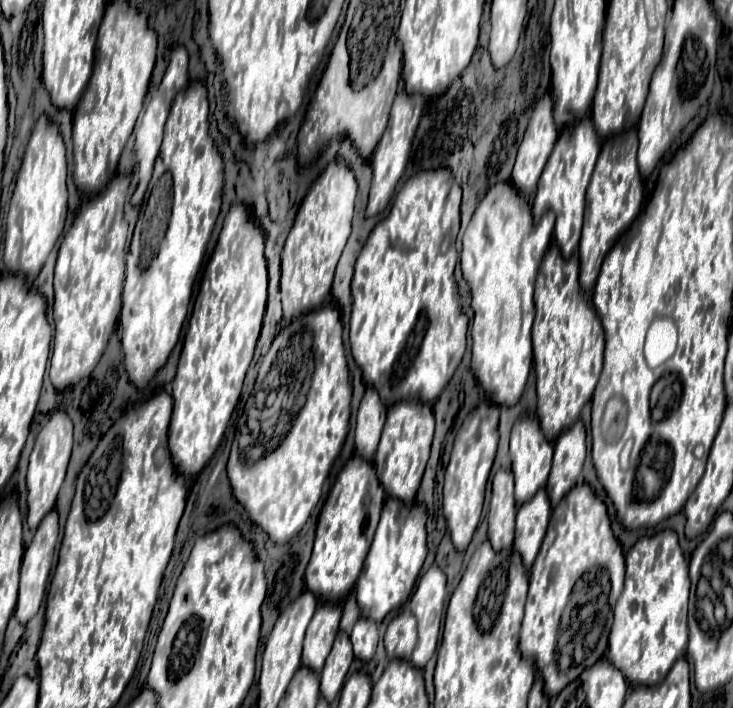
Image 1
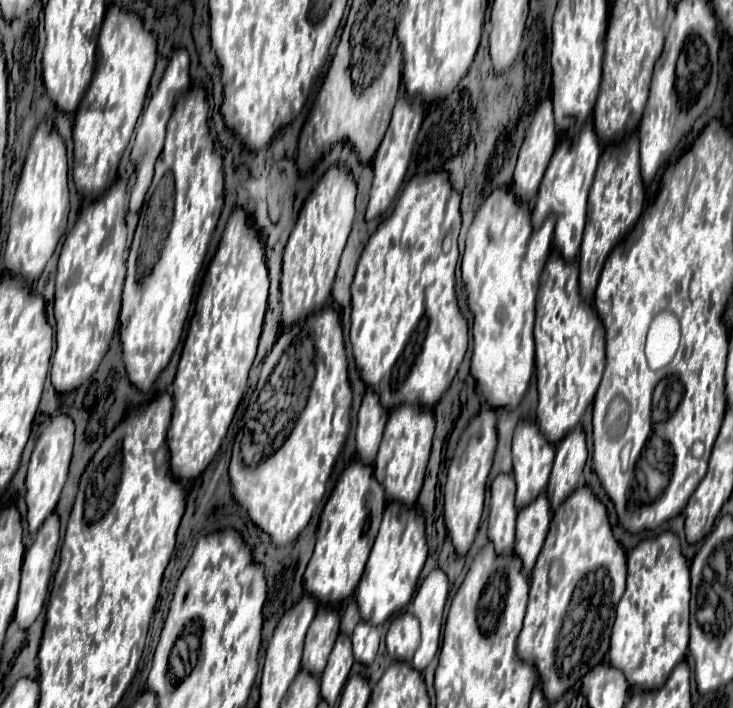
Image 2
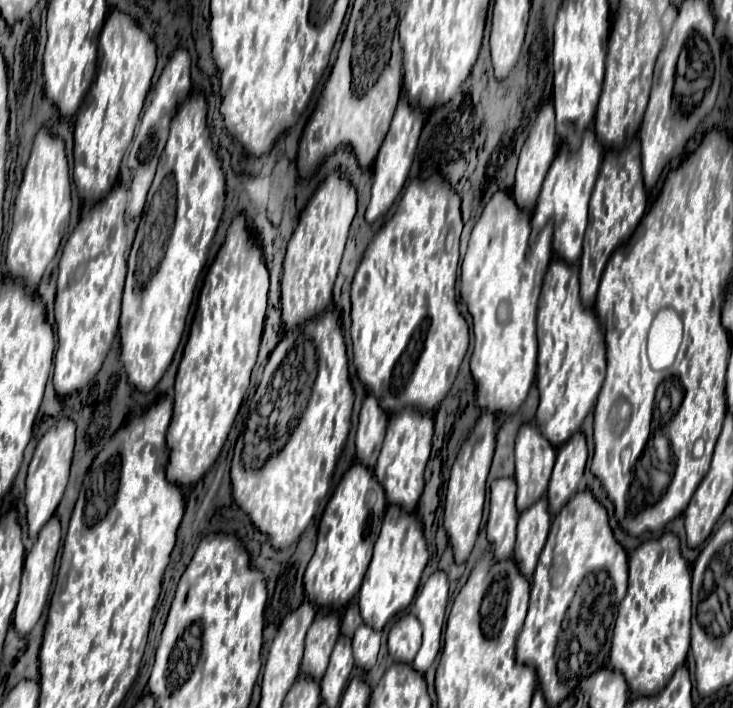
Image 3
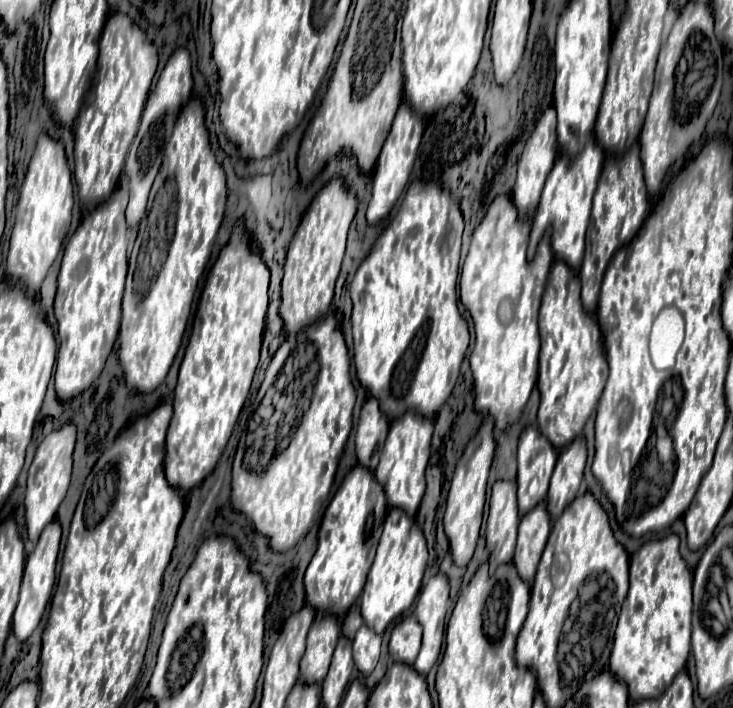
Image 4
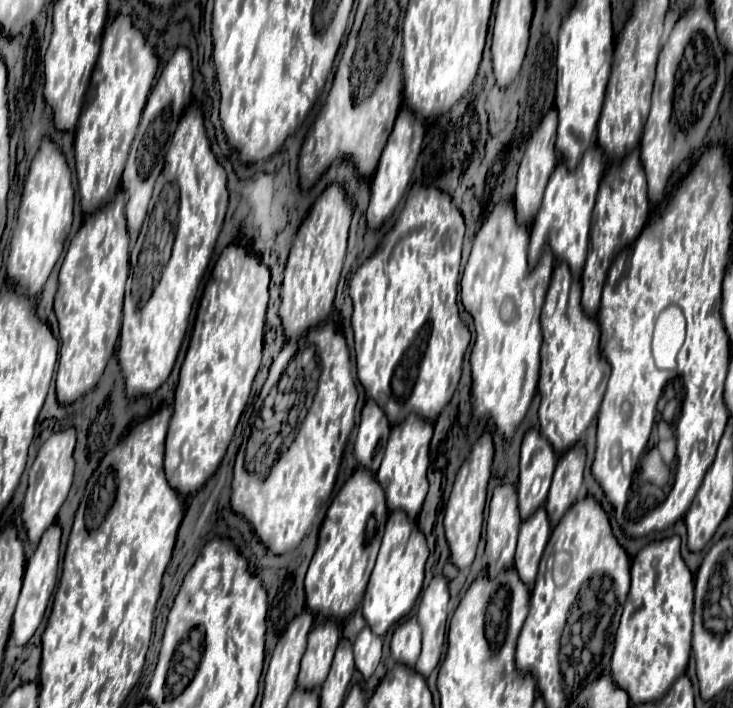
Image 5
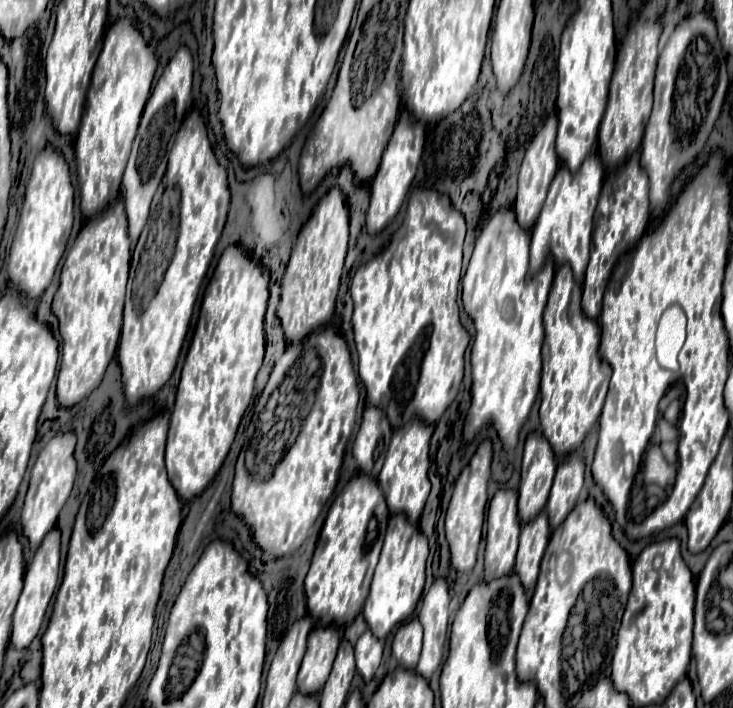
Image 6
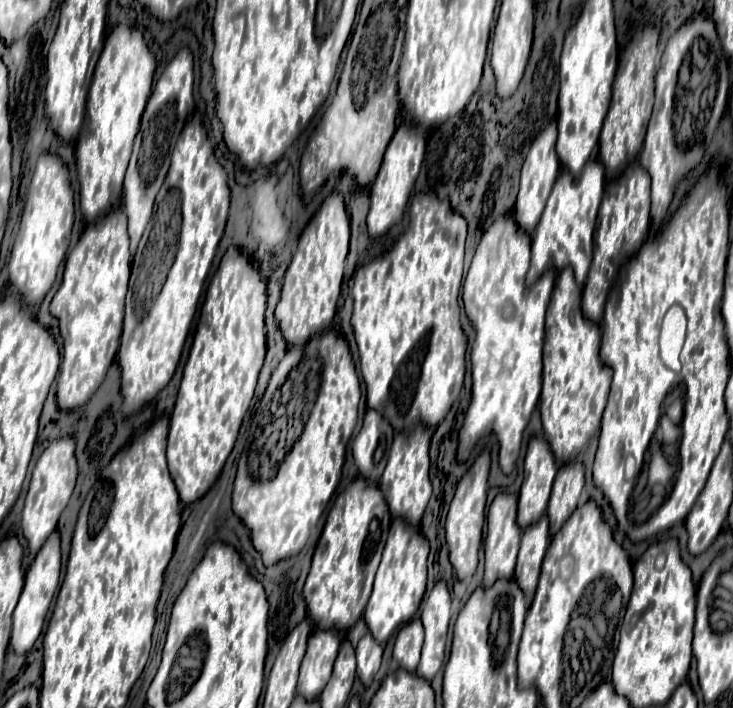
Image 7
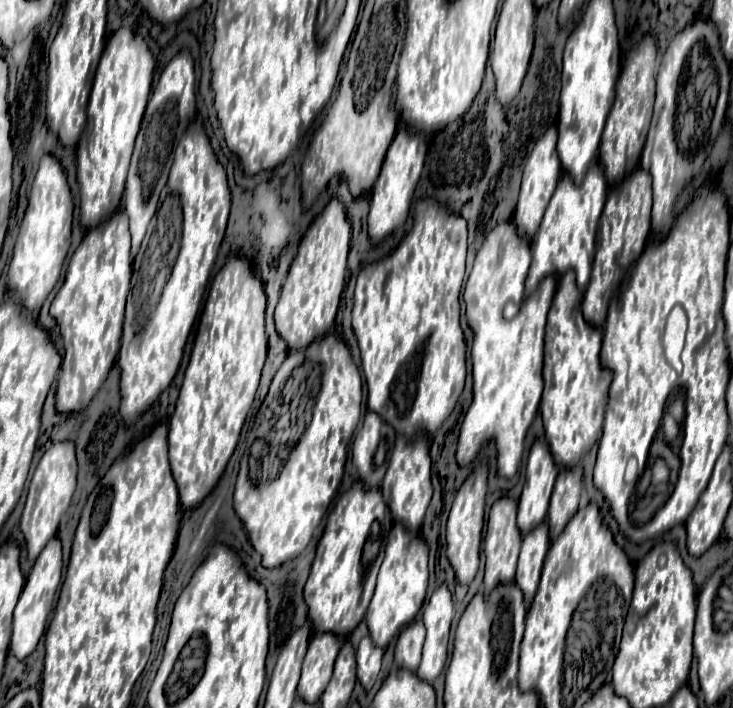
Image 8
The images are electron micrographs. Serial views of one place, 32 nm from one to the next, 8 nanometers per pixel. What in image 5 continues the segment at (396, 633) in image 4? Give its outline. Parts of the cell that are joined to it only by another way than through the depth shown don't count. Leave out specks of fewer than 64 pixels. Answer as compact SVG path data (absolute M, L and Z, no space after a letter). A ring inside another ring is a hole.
M412 616L402 624L398 624L392 634L392 642L390 642L392 658L400 664L414 668L420 654L420 642L422 642L422 628L418 620Z

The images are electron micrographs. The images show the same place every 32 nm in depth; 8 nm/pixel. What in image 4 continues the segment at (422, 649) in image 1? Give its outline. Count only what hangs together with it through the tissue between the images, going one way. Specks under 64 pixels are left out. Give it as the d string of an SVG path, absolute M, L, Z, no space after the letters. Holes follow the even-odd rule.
M438 572L420 590L412 612L424 628L422 648L414 662L414 670L418 670L424 676L440 656L446 612L448 612L448 578L442 572Z

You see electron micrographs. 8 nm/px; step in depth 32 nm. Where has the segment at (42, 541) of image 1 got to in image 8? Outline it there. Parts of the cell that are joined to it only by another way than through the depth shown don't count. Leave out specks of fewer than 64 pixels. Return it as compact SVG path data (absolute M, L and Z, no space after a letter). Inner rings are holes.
M54 536L54 540L50 540L50 544L46 544L46 548L42 550L42 556L38 556L38 560L34 562L34 566L26 578L22 596L20 596L13 613L9 652L16 658L26 658L36 650L36 644L38 644L40 636L44 634L46 618L48 618L48 612L54 602L54 594L60 584L60 576L62 576L62 548L60 548L58 536Z

